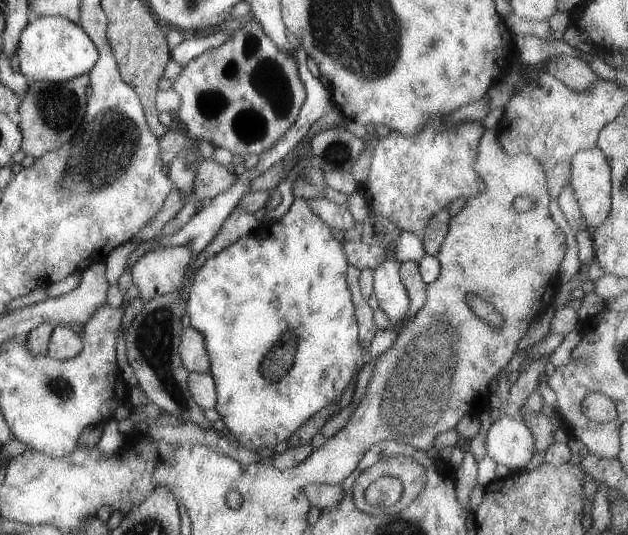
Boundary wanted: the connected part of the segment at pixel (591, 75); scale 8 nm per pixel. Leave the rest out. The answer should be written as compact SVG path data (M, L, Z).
M561 55L550 58L547 73L579 94L588 91L599 79L588 64L576 56Z

